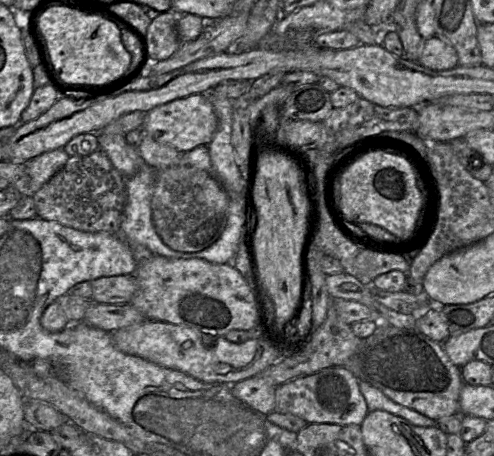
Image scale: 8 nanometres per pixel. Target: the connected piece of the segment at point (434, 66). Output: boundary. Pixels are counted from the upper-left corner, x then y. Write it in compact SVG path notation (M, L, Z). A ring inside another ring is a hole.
M436 36L423 41L418 63L434 71L451 70L459 65L456 50Z

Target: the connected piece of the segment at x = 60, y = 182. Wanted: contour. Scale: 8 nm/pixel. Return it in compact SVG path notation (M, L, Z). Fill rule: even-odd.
M97 150L88 156L71 156L65 166L33 193L32 197L37 217L41 219L56 221L64 226L85 232L115 234L121 227L123 211L127 203L125 176L113 166L103 151Z

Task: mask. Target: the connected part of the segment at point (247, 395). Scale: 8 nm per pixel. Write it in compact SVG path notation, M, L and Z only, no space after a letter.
M261 375L245 379L231 386L233 395L264 415L275 411L276 386Z

